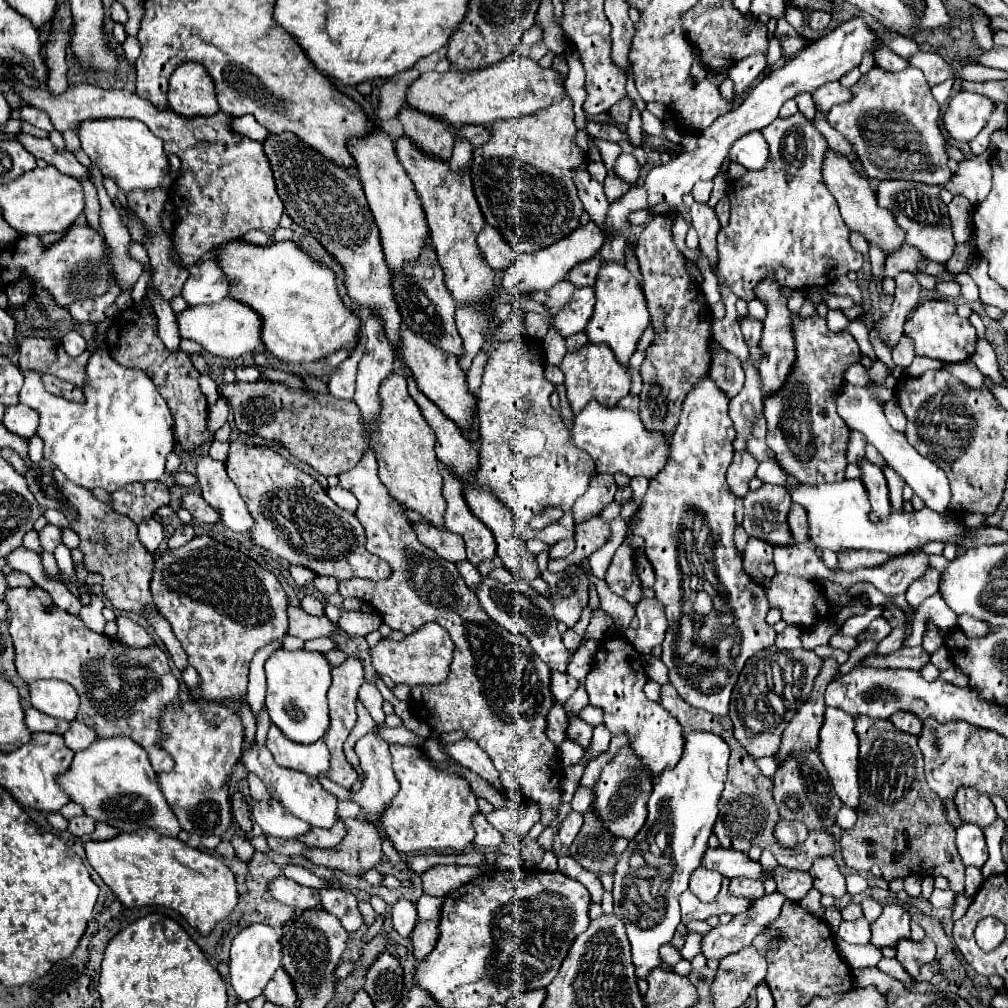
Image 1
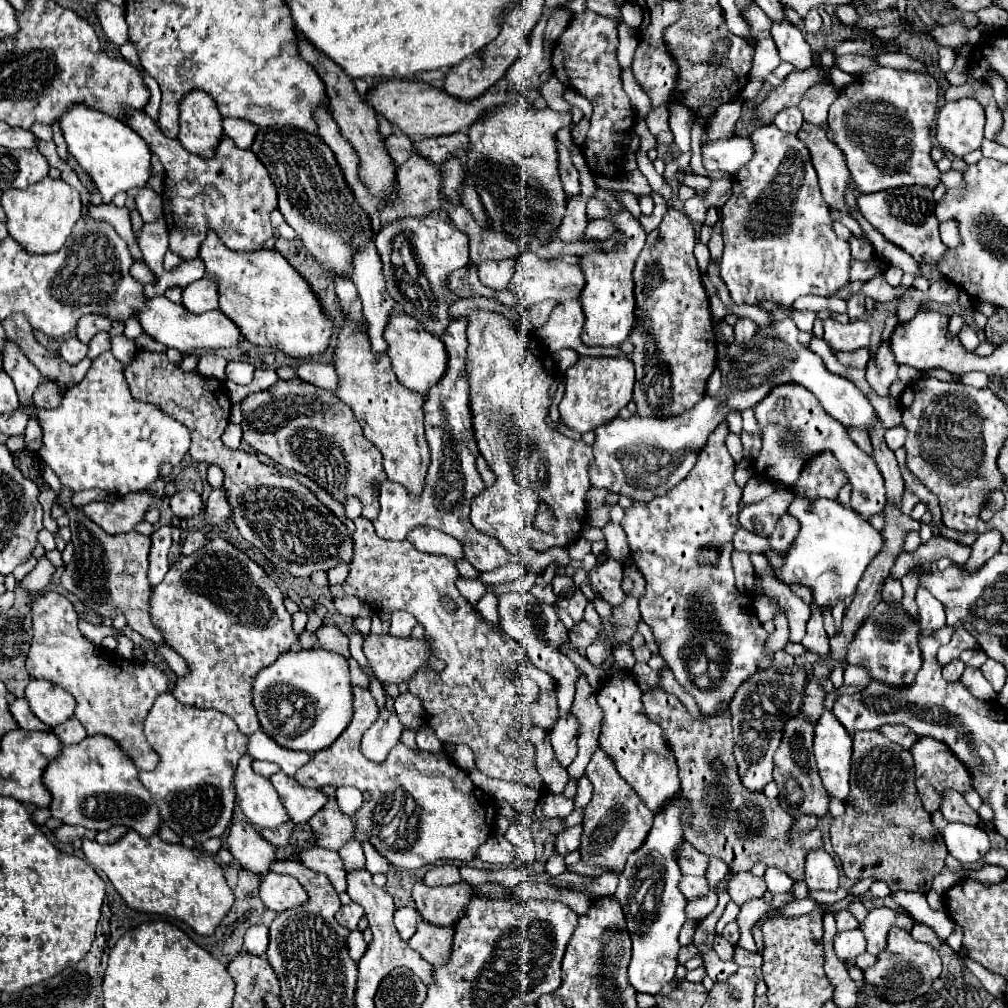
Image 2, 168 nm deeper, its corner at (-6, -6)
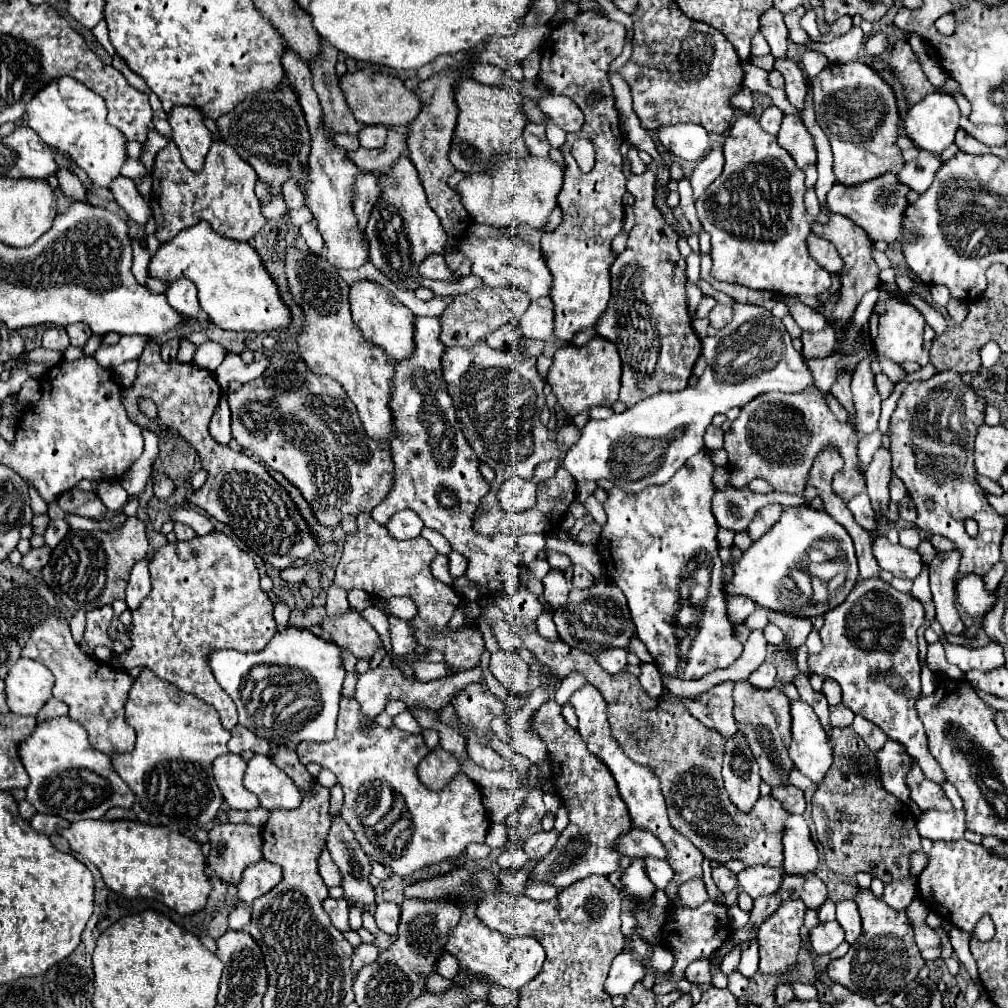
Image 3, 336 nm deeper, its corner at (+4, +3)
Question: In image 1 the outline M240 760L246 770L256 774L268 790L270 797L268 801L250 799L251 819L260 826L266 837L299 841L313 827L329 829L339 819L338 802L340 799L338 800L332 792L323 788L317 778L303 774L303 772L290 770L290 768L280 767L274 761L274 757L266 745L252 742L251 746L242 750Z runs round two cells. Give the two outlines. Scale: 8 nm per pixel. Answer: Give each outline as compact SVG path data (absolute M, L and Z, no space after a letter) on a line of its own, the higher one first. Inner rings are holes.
M252 742L251 746L242 750L240 760L249 773L256 774L266 785L269 797L278 800L294 816L298 816L298 818L310 823L311 826L320 829L332 828L339 819L338 802L340 802L340 799L338 800L332 792L323 788L317 778L303 774L303 772L290 770L290 768L280 767L274 761L274 757L272 757L272 753L269 752L266 745L258 745L257 742Z
M250 799L250 805L251 819L260 826L266 837L299 841L313 828L310 823L286 810L278 800Z

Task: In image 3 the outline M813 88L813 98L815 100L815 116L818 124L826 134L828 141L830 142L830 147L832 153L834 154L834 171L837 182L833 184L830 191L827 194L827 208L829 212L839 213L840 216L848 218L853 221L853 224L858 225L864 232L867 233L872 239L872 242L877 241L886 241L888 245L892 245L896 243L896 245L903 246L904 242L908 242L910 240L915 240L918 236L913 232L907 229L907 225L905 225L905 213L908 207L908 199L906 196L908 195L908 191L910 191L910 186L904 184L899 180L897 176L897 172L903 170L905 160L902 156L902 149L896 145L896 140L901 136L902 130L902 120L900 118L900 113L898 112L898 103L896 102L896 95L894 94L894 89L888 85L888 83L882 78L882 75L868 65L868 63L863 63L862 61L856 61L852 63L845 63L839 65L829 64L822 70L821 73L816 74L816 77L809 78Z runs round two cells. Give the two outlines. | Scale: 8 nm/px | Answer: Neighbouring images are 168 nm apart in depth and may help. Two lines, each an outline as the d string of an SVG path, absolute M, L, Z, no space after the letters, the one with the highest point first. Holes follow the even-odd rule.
M862 61L839 65L829 64L821 73L809 78L808 81L813 88L817 122L826 134L834 154L833 173L836 175L837 182L842 185L860 185L860 182L870 181L885 173L897 174L898 171L903 170L905 160L902 149L896 145L902 130L896 95L894 89L874 67Z
M885 173L870 181L860 182L860 185L842 185L835 182L827 194L827 208L829 212L839 213L864 229L872 242L886 241L888 245L896 243L903 246L904 242L918 237L905 225L905 213L909 204L906 196L910 190L910 186L902 183L897 174L893 173Z

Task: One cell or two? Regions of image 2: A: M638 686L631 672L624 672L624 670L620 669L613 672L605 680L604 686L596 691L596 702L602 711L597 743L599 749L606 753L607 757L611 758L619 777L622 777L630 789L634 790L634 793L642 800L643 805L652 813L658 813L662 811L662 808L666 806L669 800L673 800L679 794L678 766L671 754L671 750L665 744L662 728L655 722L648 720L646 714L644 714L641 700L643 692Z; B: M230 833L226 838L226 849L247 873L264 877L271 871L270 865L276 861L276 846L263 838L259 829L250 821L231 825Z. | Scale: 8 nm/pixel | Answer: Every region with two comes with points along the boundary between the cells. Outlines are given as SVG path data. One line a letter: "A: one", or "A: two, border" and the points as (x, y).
A: one
B: one

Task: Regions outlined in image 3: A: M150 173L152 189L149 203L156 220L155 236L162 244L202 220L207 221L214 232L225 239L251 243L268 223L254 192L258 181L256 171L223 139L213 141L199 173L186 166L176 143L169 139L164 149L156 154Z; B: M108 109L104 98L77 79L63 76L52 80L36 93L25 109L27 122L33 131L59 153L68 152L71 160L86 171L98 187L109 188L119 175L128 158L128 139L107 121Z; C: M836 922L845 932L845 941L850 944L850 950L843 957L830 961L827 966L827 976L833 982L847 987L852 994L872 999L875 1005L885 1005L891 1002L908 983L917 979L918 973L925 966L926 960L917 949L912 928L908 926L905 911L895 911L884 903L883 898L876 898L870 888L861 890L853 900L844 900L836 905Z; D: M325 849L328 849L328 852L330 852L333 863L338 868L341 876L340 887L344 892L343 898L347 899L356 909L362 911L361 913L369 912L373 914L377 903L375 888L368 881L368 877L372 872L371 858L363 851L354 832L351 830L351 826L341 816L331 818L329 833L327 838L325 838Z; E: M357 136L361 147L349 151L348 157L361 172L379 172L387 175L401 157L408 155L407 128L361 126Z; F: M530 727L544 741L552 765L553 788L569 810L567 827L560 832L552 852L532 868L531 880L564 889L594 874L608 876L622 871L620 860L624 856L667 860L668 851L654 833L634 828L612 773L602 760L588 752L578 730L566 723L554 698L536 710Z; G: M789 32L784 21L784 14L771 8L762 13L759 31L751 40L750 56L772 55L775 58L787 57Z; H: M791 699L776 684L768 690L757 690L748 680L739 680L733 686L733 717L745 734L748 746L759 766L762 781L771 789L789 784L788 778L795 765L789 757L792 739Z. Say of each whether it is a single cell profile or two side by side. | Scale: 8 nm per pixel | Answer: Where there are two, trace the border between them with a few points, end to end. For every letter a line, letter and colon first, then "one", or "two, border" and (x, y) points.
A: one
B: one
C: two, border (854, 899), (859, 912), (861, 931), (852, 945)
D: one
E: two, border (389, 128), (386, 140), (381, 147), (361, 147)
F: two, border (633, 828), (616, 845), (624, 855)
G: two, border (759, 29), (759, 32), (768, 44), (771, 54)
H: one

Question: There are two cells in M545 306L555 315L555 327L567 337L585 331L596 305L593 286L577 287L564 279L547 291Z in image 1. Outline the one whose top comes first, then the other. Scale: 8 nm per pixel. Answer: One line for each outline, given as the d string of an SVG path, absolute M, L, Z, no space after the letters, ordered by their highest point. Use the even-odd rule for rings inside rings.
M567 279L561 280L547 291L548 299L545 302L545 306L550 308L552 313L556 315L558 312L560 312L560 309L564 308L566 303L572 299L572 295L575 290L577 290L577 286L572 284L572 281Z
M593 286L577 287L572 299L555 315L555 327L567 337L585 331L596 305L596 289Z

